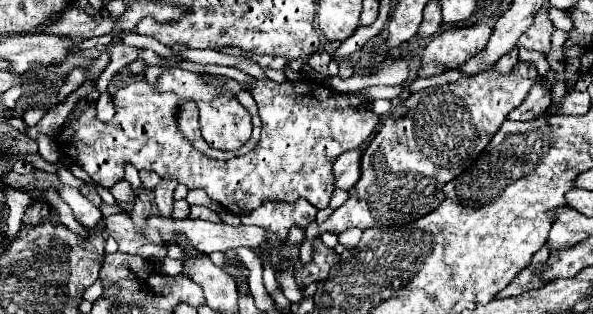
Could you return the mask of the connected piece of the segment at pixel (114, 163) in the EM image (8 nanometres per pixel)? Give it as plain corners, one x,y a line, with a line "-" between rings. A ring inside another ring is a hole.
168,68
162,72
158,82
160,84
152,88
144,80
134,80
119,89
113,98
116,113
110,122
100,122
96,118
96,104
90,104
88,100
82,98
80,102
76,102
66,126
58,134
58,146
64,150
74,150
74,162
82,170
86,170
94,180
94,184
98,184
100,188
110,188
112,184
122,180
124,166
132,164
136,166
136,170
148,170
160,174
162,178
178,180
178,184
186,184
190,190
202,188
214,202
220,202
228,212
236,216
250,214
262,202
268,200
296,202
298,198
306,198
312,206
326,208
334,192
332,164
340,154
354,150
362,142
366,142
378,124
378,116
372,114
370,100
358,98
354,94
340,94
328,88
326,84
318,84
314,80
286,82
286,84
258,80
254,88
250,88
248,84
240,84
242,88
252,92
260,110
262,136
258,146
252,152
232,160
214,160
196,152
192,144
180,134
176,126
176,110
182,100
196,100
200,106
200,98
204,98
204,94
200,94
200,86
210,86
208,90
212,90
214,84
220,86
220,76
200,76
180,68

